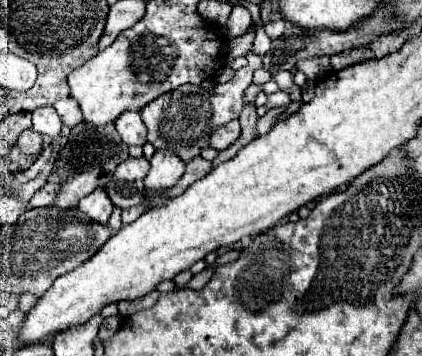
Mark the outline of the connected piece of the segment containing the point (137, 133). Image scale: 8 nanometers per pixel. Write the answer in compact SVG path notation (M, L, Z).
M126 111L116 119L116 131L126 145L144 145L146 143L146 125L140 119L140 113Z

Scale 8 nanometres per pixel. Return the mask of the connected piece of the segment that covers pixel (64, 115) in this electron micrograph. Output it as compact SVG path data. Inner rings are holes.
M66 97L66 99L60 99L54 103L54 109L56 113L60 115L62 123L68 125L68 127L76 127L80 121L82 121L82 111L78 107L78 103L74 103L72 97Z

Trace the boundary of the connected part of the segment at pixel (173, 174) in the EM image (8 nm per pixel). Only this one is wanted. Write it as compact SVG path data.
M156 151L150 165L150 173L144 179L144 187L148 191L172 187L184 173L184 163L170 151Z

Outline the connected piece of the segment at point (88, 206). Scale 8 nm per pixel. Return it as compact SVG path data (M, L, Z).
M94 189L90 195L86 195L80 203L78 203L78 209L88 215L90 219L94 219L96 223L100 225L108 225L108 219L110 219L110 213L114 209L114 205L110 203L108 195L104 189Z

